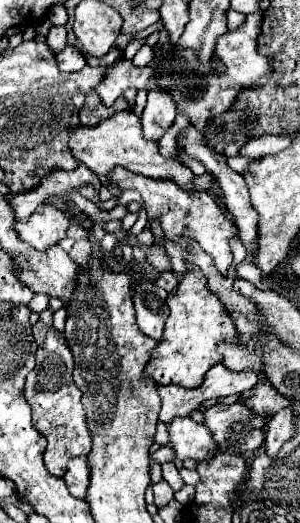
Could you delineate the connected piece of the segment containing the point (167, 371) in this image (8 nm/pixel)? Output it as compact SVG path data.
M185 272L175 292L169 294L167 304L171 314L165 324L163 340L147 366L147 374L157 384L181 384L187 388L197 388L203 382L205 372L223 360L223 356L215 350L217 344L223 340L235 340L237 332L233 320L227 316L223 302L209 292L207 280L201 276L201 272Z

